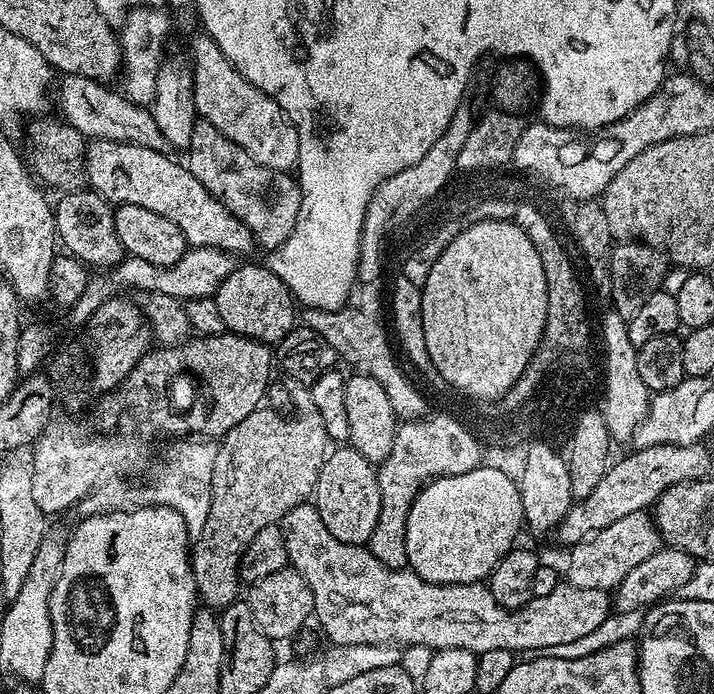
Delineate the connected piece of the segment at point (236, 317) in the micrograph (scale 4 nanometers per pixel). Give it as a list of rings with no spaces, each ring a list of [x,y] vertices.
[[[259,262],[242,264],[236,266],[216,290],[214,299],[218,314],[222,314],[222,322],[229,333],[249,336],[252,340],[275,346],[282,338],[286,338],[288,331],[297,327],[297,301],[275,272],[264,269]]]

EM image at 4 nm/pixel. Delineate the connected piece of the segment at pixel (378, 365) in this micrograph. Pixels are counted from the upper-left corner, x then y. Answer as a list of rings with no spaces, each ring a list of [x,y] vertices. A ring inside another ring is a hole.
[[[345,306],[338,310],[309,308],[303,313],[302,320],[307,327],[322,334],[322,338],[326,338],[330,346],[334,346],[337,357],[343,363],[345,360],[359,375],[374,378],[374,382],[378,382],[382,390],[386,390],[386,398],[390,398],[390,406],[394,406],[397,417],[401,421],[420,419],[429,411],[429,401],[424,401],[423,394],[408,381],[407,374],[400,369],[400,364],[396,361],[397,353],[394,351],[393,341],[386,328],[386,333],[384,333],[383,326],[370,313],[352,307]],[[392,348],[394,353],[392,353]]]

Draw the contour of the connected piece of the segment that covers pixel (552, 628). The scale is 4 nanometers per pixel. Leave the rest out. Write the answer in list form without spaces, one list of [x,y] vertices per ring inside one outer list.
[[[305,502],[294,506],[294,510],[290,510],[284,515],[278,527],[284,535],[289,565],[295,568],[298,574],[302,574],[302,578],[306,578],[306,586],[310,586],[310,594],[314,594],[314,606],[312,610],[315,623],[320,623],[321,630],[329,636],[329,641],[331,641],[332,644],[395,644],[397,646],[421,644],[422,646],[430,646],[433,650],[457,648],[458,650],[470,650],[477,654],[485,652],[486,650],[510,650],[513,654],[536,654],[541,650],[567,649],[564,648],[567,644],[576,644],[579,640],[584,640],[587,636],[594,635],[608,620],[610,596],[609,593],[602,588],[598,590],[586,590],[585,588],[576,588],[567,582],[561,582],[557,588],[551,591],[546,597],[533,596],[531,602],[521,608],[504,608],[496,601],[494,594],[488,589],[487,583],[435,584],[434,582],[426,582],[418,573],[408,568],[391,568],[390,566],[386,566],[381,560],[374,558],[374,554],[368,551],[367,547],[359,544],[343,544],[342,542],[338,542],[338,538],[334,538],[334,534],[330,534],[330,530],[326,530],[326,526],[322,523],[322,518],[318,514],[315,503],[312,502]]]

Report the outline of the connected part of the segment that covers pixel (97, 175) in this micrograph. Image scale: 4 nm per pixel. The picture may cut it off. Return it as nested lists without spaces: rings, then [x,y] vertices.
[[[92,140],[84,150],[84,174],[91,191],[103,196],[113,205],[129,204],[143,206],[170,218],[178,230],[182,230],[185,245],[193,248],[214,247],[229,252],[233,257],[244,258],[251,248],[257,247],[252,231],[247,228],[183,163],[168,157],[167,151],[150,150],[146,146],[114,142],[113,140]]]

